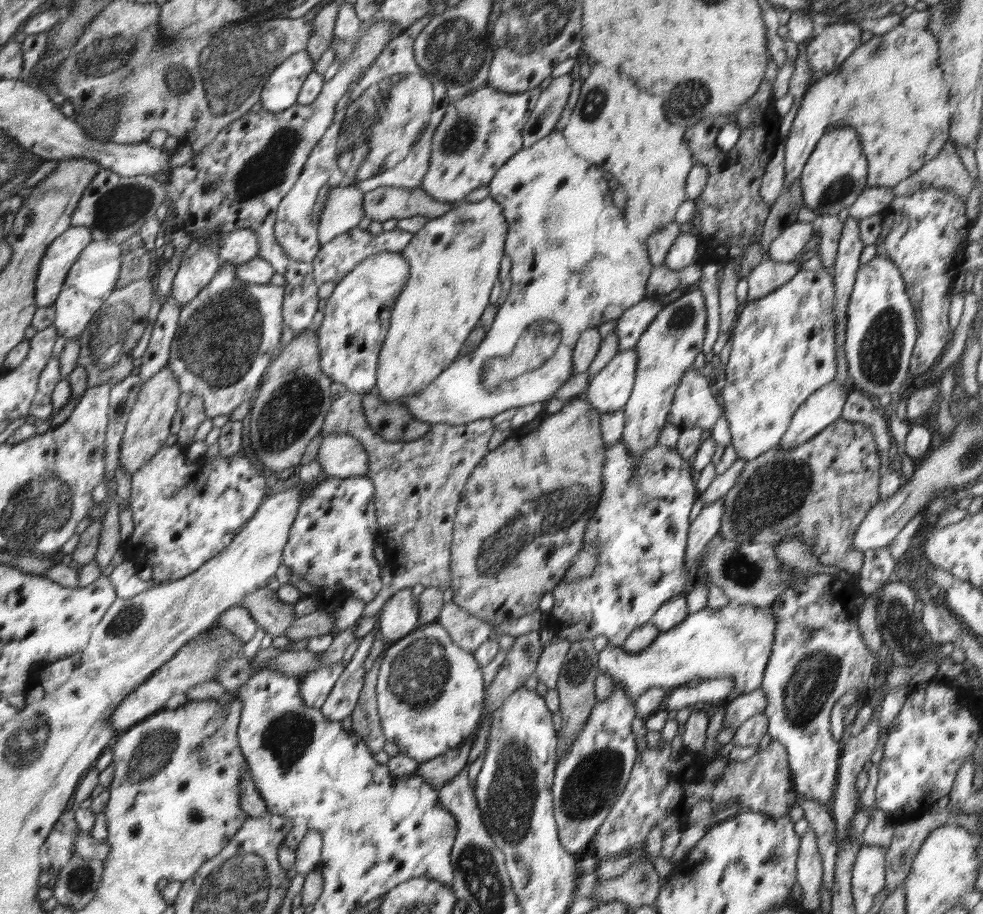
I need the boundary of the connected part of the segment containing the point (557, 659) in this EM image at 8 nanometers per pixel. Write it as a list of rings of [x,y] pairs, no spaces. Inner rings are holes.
[[[554,636],[545,644],[536,674],[538,674],[540,682],[545,684],[548,689],[554,689],[557,685],[562,665],[571,646],[572,643],[568,643],[566,638],[558,636]]]

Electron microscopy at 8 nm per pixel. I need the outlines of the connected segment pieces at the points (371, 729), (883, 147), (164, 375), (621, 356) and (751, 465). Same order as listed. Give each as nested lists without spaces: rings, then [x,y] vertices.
[[[386,652],[380,654],[365,674],[363,687],[352,712],[351,732],[354,732],[369,745],[372,752],[380,752],[387,744],[387,737],[383,735],[382,722],[378,714],[377,676]]]
[[[900,23],[885,34],[874,35],[836,73],[843,76],[845,85],[843,95],[835,104],[827,132],[848,127],[854,128],[859,134],[869,164],[867,186],[893,188],[902,180],[915,175],[943,151],[942,146],[949,142],[948,128],[951,128],[952,110],[950,90],[943,80],[943,69],[939,67],[939,41],[933,33],[922,28],[906,28]]]
[[[167,366],[144,384],[139,399],[133,408],[122,443],[121,464],[129,474],[140,472],[150,462],[172,436],[172,424],[178,414],[178,404],[182,398],[183,386],[176,377],[174,368]]]
[[[634,349],[618,351],[586,388],[587,399],[602,414],[622,410],[635,387],[639,355]]]
[[[842,417],[806,442],[784,449],[782,445],[749,460],[734,486],[725,494],[726,514],[718,536],[738,542],[758,542],[776,546],[787,536],[802,536],[803,544],[813,544],[811,552],[824,565],[836,566],[850,574],[862,570],[866,553],[852,546],[858,525],[879,500],[880,454],[868,424],[846,421]]]

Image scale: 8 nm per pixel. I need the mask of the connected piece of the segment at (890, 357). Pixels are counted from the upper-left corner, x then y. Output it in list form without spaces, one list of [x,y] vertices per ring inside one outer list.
[[[875,256],[857,272],[847,306],[845,357],[855,388],[864,390],[870,396],[881,397],[884,394],[892,394],[896,397],[898,388],[908,372],[908,362],[912,358],[914,344],[917,343],[916,336],[919,336],[919,330],[916,328],[919,328],[918,321],[914,318],[911,302],[908,302],[906,286],[898,265],[891,257]]]

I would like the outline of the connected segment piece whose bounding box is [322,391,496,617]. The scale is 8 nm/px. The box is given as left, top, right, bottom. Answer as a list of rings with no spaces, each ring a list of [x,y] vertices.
[[[346,391],[343,396],[332,403],[322,431],[323,434],[347,432],[362,442],[363,447],[370,454],[368,459],[370,470],[367,471],[366,476],[371,477],[374,481],[379,535],[383,540],[387,562],[390,563],[391,572],[394,575],[390,585],[384,586],[383,592],[380,592],[375,600],[366,603],[364,617],[373,617],[396,592],[404,588],[413,588],[420,584],[424,588],[433,587],[446,591],[451,587],[451,544],[457,503],[461,502],[461,494],[469,474],[477,464],[483,462],[489,453],[488,442],[490,442],[496,426],[492,418],[475,420],[458,426],[440,423],[433,425],[431,432],[425,432],[418,439],[393,443],[384,440],[374,432],[366,420],[367,417],[363,413],[363,395],[359,392]]]

